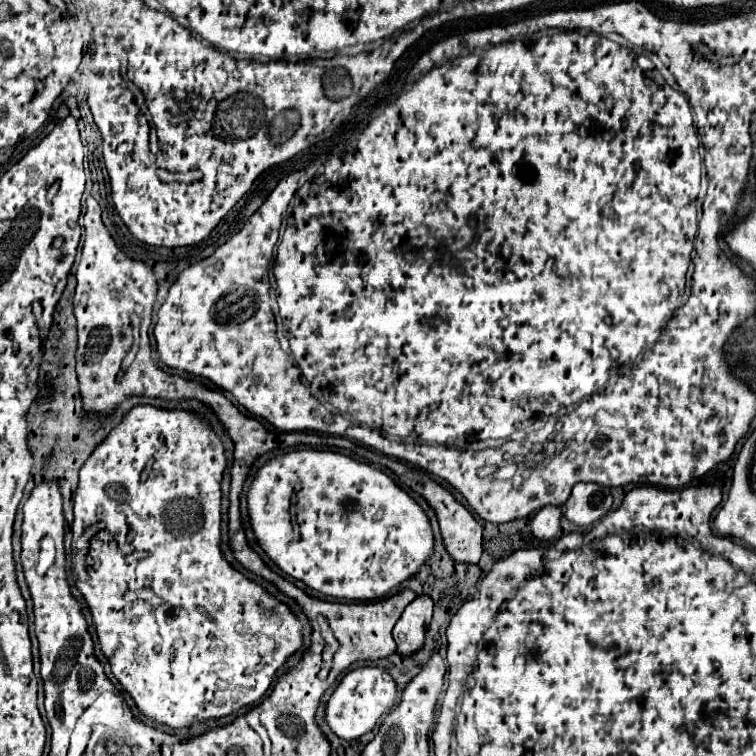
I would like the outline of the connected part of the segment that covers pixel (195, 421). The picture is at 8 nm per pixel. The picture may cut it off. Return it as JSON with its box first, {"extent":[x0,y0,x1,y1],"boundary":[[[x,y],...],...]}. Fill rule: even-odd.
{"extent":[72,405,302,729],"boundary":[[[140,405],[140,407],[134,407],[126,417],[124,417],[124,421],[116,427],[116,429],[112,429],[112,433],[104,439],[104,443],[102,445],[98,445],[96,447],[96,451],[88,457],[88,461],[84,463],[84,467],[80,469],[80,483],[78,483],[78,489],[76,489],[76,499],[74,499],[74,523],[72,523],[72,531],[74,531],[74,535],[76,535],[76,539],[88,529],[88,527],[96,527],[96,525],[100,525],[100,523],[104,523],[106,525],[106,529],[104,531],[100,531],[96,537],[94,537],[94,541],[92,541],[92,547],[90,547],[90,551],[88,551],[88,555],[86,555],[86,579],[84,581],[76,581],[76,587],[80,589],[80,593],[84,595],[84,599],[86,599],[86,603],[88,603],[88,607],[90,607],[90,613],[92,613],[92,617],[94,617],[94,625],[96,625],[96,631],[98,631],[98,637],[100,637],[100,645],[102,645],[102,651],[106,653],[106,657],[108,657],[108,661],[110,661],[110,665],[112,665],[112,673],[114,673],[114,677],[122,683],[122,687],[132,695],[132,699],[136,701],[136,705],[138,705],[138,709],[146,715],[146,717],[150,717],[152,721],[156,721],[156,723],[164,723],[164,725],[170,725],[170,727],[174,727],[174,729],[182,729],[182,727],[188,727],[188,725],[192,725],[192,723],[200,723],[200,721],[208,721],[208,719],[220,719],[220,717],[226,717],[226,715],[230,715],[230,713],[234,713],[234,711],[238,711],[240,707],[244,707],[244,705],[250,705],[250,703],[256,703],[266,691],[268,691],[268,687],[272,685],[272,679],[274,679],[274,673],[286,663],[286,659],[302,645],[302,625],[298,623],[298,619],[292,615],[292,611],[284,605],[284,603],[280,603],[280,601],[276,601],[276,599],[272,599],[260,585],[256,585],[256,583],[252,583],[250,579],[246,579],[242,573],[238,573],[236,569],[232,569],[230,565],[228,565],[228,561],[224,559],[224,555],[222,555],[222,551],[220,551],[220,521],[222,521],[222,517],[220,517],[220,499],[222,499],[222,495],[220,495],[220,481],[222,481],[222,473],[224,473],[224,469],[226,469],[226,457],[224,457],[224,445],[220,443],[220,439],[216,437],[216,433],[214,431],[210,431],[210,425],[206,423],[206,421],[202,421],[202,419],[198,419],[194,413],[190,413],[190,411],[166,411],[166,409],[156,409],[156,407],[150,407],[150,405]],[[150,459],[154,459],[154,475],[152,473],[148,473],[146,475],[146,471],[148,471],[148,463],[150,463]],[[140,589],[152,589],[152,593],[156,595],[156,597],[160,597],[162,601],[160,601],[160,605],[156,605],[156,609],[152,609],[152,613],[148,613],[148,617],[140,617],[140,609],[144,609],[144,605],[152,605],[152,603],[148,603],[146,599],[136,599],[136,601],[126,601],[124,599],[124,593],[126,591],[140,591]],[[120,599],[124,599],[124,613],[128,613],[128,625],[116,625],[116,621],[112,621],[112,617],[108,617],[108,605],[106,603],[114,603],[114,601],[120,601]]]}

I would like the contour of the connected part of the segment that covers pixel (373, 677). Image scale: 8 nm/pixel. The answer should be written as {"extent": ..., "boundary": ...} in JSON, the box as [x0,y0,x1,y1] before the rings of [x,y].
{"extent":[326,665,396,741],"boundary":[[[358,665],[350,669],[344,679],[338,683],[338,687],[332,691],[328,703],[326,703],[326,725],[344,741],[352,741],[368,733],[380,715],[390,711],[394,707],[396,697],[396,683],[394,679],[376,665]]]}

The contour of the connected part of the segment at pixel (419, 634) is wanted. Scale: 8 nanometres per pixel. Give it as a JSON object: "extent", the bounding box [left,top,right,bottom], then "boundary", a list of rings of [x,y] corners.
{"extent":[394,595,434,655],"boundary":[[[418,595],[402,613],[394,627],[394,641],[400,655],[414,655],[424,645],[424,633],[432,619],[434,601],[428,595]]]}

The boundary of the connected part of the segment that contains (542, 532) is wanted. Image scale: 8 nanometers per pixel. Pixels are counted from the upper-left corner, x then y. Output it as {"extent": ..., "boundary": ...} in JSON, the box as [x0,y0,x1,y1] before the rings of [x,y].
{"extent":[532,505,560,541],"boundary":[[[546,505],[532,517],[532,533],[542,541],[552,541],[560,535],[560,507]]]}

